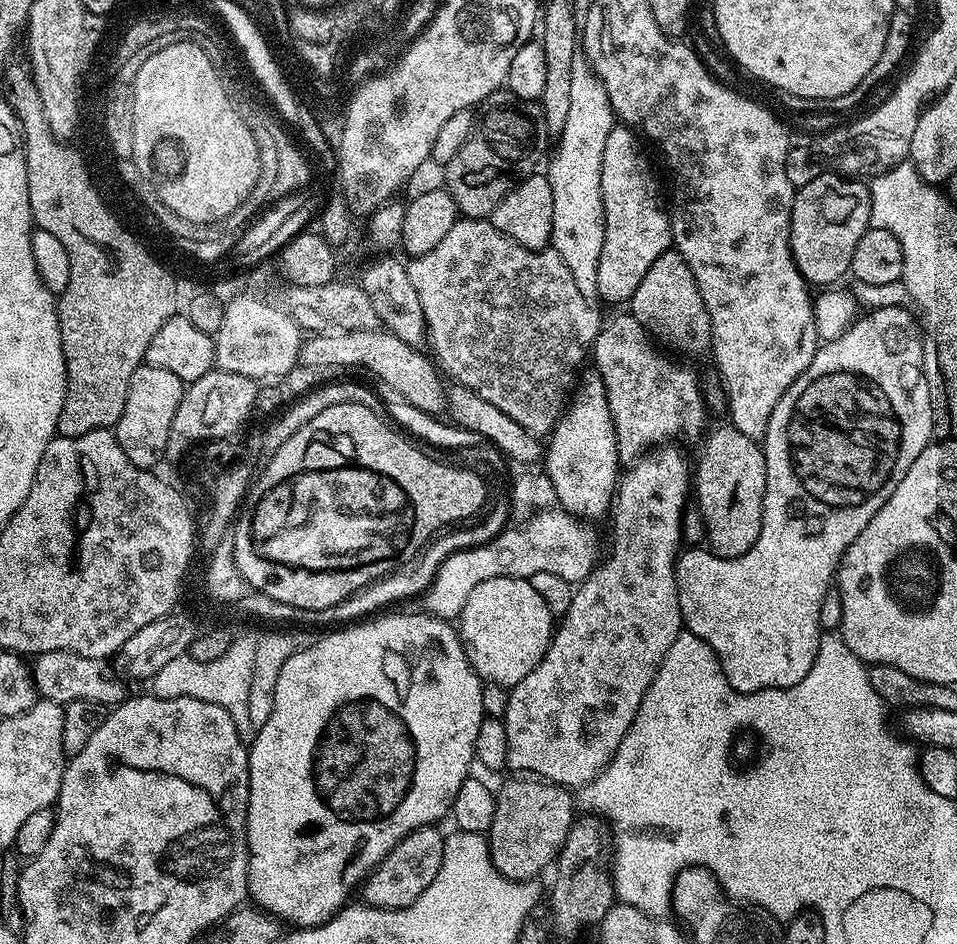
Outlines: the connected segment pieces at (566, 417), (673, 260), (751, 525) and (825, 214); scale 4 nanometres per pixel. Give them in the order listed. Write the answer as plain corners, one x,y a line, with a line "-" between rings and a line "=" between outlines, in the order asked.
591,374
579,381
567,401
566,407
556,427
552,429
546,440
546,451
542,457
542,468
554,484
557,494
556,503
563,511
584,522
592,522
595,516
609,511
618,488
618,477
622,472
614,422
610,418
610,406
606,402
606,386
598,374
=
669,250
660,257
646,271
646,276
639,282
630,301
630,315
643,326
665,349
673,353
685,352
688,356
700,356
707,353
712,346
712,319
706,310
706,302
702,302
702,294
698,290
698,282
694,282
694,274
690,266
680,256
679,252
=
731,426
710,432
700,461
694,464
694,504
696,500
704,519
707,547
718,556
734,558
746,554
758,542
766,494
764,449
757,441
746,438
742,430
=
821,171
812,181
795,189
792,198
792,221
790,222
790,246
792,257
809,286
836,286
843,276
847,277
852,270
852,259
862,234
872,223
872,194
867,183
860,178
849,178
835,171

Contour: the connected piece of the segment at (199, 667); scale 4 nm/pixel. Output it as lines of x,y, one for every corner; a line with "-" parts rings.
237,635
232,641
230,650
226,650
226,654
222,654
222,658
214,658
214,662
198,662
193,656
187,654
166,662
166,666
162,666
162,670
158,670
158,674
152,676
150,681
151,695
158,698
189,696
190,698
202,698
202,702
214,702
214,706
222,706
222,710
226,710
226,714
230,714
230,718
234,718
234,726
238,730
240,737
245,742
251,741
254,729
250,722
250,705
247,704
247,701
250,699
250,674
254,670
256,642
257,637
255,635

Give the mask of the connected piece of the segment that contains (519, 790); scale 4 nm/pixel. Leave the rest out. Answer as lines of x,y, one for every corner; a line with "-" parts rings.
512,778
516,780
508,780
496,792
496,809
494,810
494,822
490,826
490,830
486,834
488,842
488,852
492,855
492,861
496,869
506,878
511,880
527,880
531,881
536,875
543,870
544,867
551,865
556,857
560,855
560,847
566,842
566,834
572,829
574,823
574,815
572,816
572,800
574,804
574,796
569,789
564,788
560,784
550,784
546,780
539,778

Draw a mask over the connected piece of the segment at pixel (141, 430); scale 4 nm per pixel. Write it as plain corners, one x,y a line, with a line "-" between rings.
143,363
130,378
130,390
126,394
126,406
122,406
122,418
118,418
116,427
116,441
121,450
130,458
130,462
139,468
155,469
156,463
168,452
168,439
170,438
170,426
174,423
174,414
178,414
178,406
184,397
186,385
178,379
170,370
158,370
158,366
150,366

